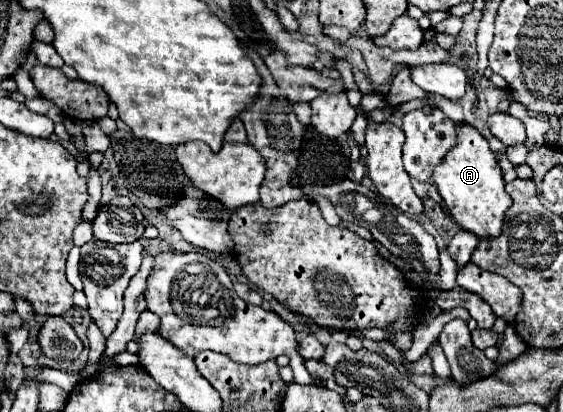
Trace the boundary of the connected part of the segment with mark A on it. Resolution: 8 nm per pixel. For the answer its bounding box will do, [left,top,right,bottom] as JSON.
[433,123,511,237]

